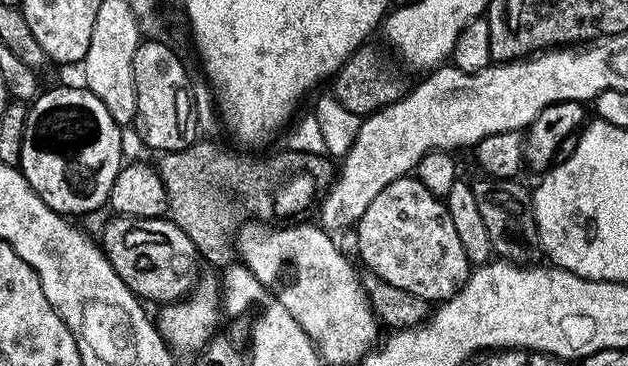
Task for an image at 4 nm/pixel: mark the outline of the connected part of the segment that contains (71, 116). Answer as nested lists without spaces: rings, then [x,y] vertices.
[[[79,86],[44,89],[30,103],[18,164],[41,200],[64,216],[87,214],[98,206],[106,207],[113,180],[117,180],[117,172],[125,162],[124,131],[109,116],[109,108],[91,90]]]

